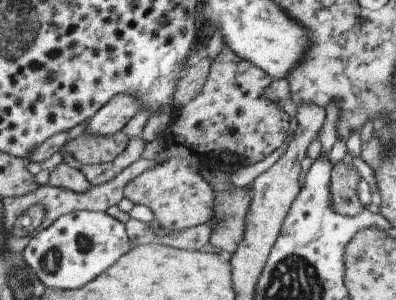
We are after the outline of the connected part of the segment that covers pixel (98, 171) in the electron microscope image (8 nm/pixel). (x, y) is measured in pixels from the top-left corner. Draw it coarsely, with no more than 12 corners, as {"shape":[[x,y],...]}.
{"shape":[[132,138],[122,156],[110,164],[82,166],[92,186],[108,184],[142,160],[146,140]]}

